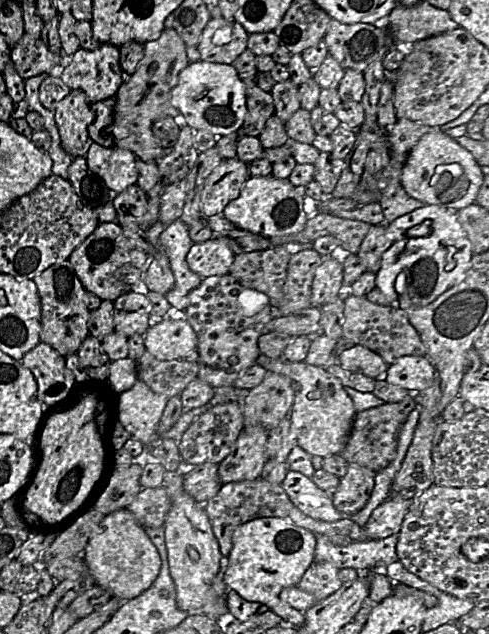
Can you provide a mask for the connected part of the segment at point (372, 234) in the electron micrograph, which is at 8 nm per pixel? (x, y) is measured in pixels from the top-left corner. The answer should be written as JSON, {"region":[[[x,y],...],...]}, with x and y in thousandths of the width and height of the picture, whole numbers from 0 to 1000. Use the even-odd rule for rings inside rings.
{"region":[[[789,355],[761,356],[740,380],[730,404],[746,421],[746,427],[771,431],[779,421],[783,399],[793,393],[796,380],[789,375]]]}

